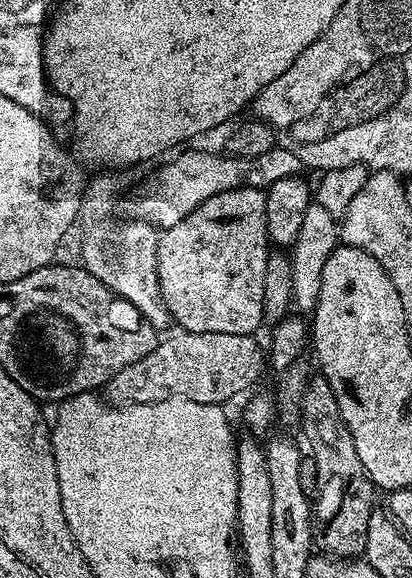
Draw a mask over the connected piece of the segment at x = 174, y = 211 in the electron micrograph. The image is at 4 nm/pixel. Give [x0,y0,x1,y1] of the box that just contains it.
[132,145,303,229]

